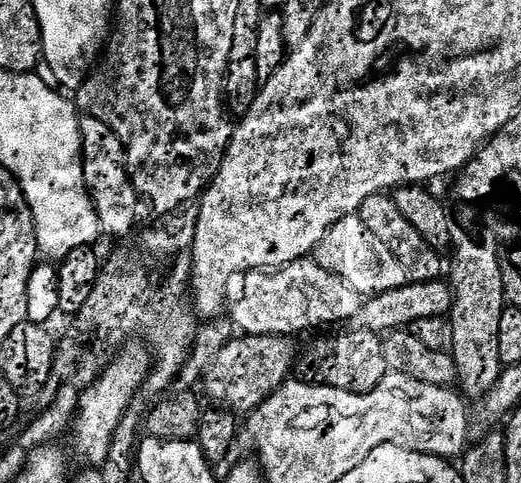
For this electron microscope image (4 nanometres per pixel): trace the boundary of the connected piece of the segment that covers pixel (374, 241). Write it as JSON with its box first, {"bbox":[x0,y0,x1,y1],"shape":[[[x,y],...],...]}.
{"bbox":[314,214,410,294],"shape":[[[360,214],[344,216],[338,222],[334,222],[334,226],[326,230],[322,242],[318,242],[314,259],[322,270],[343,280],[349,288],[355,288],[361,294],[379,294],[398,290],[410,280],[400,257],[390,251],[386,242],[382,242],[382,238],[374,234],[374,230],[370,230],[370,226]]]}

